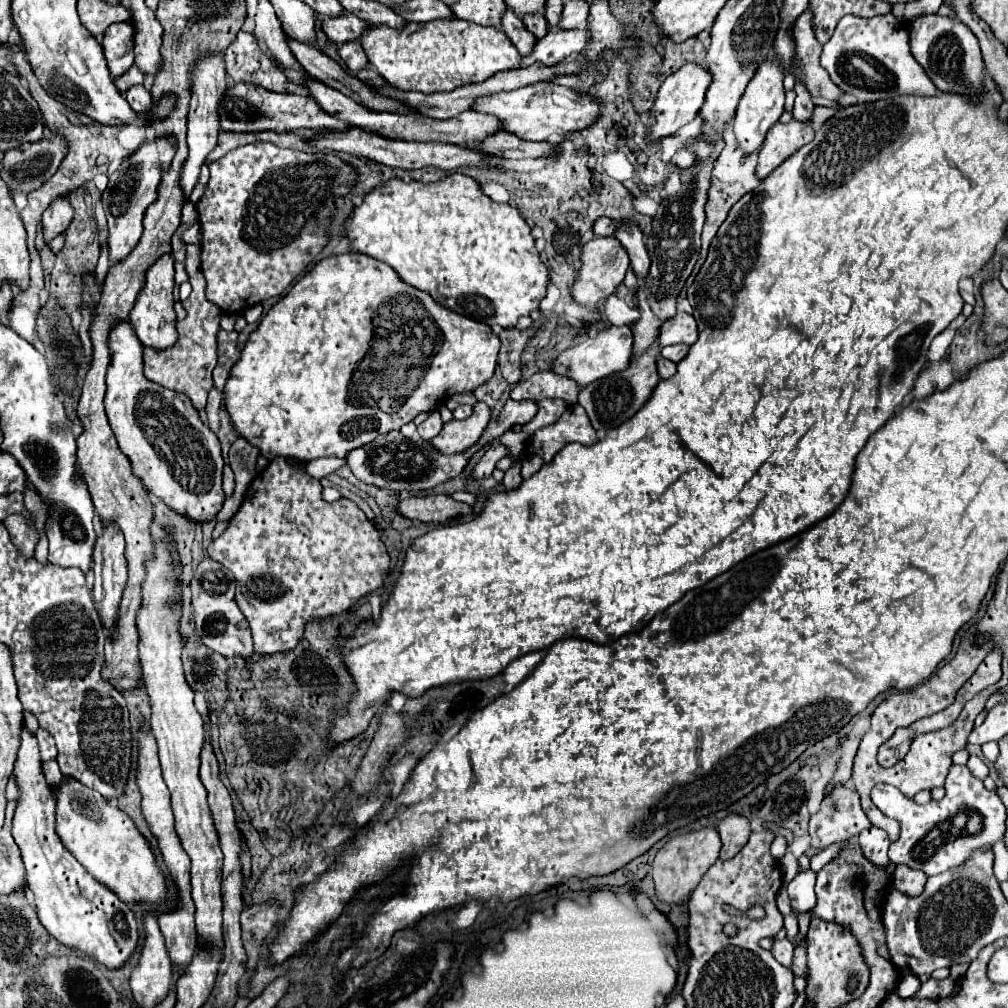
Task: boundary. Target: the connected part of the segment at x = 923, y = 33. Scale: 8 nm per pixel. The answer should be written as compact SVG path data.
M927 14L911 24L911 54L931 76L931 82L939 92L963 94L977 98L985 86L985 64L975 34L957 18Z

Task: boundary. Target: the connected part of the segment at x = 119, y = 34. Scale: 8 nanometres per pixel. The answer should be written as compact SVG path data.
M129 22L111 24L103 36L103 52L111 72L111 78L125 74L133 64L133 30Z

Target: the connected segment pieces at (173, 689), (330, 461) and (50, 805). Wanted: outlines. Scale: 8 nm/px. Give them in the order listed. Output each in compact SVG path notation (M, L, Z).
M153 536L153 556L145 562L147 576L141 584L141 608L137 612L139 630L139 662L143 684L149 694L151 706L151 730L157 738L159 760L163 768L163 778L171 790L171 806L175 814L175 830L181 838L185 852L191 858L191 886L195 902L197 934L215 944L221 950L223 930L221 930L221 864L223 852L219 848L217 832L213 828L213 818L207 806L207 792L199 780L199 756L205 742L203 718L193 704L193 690L187 686L181 666L183 636L179 632L181 620L181 578L173 572L175 558L169 552L169 544Z
M317 458L317 460L311 460L307 464L299 464L295 460L291 460L291 462L297 464L301 470L307 470L309 474L313 474L317 480L321 480L321 478L337 472L341 466L347 464L343 458Z
M23 724L21 728L21 746L17 750L17 760L13 768L15 782L19 786L19 796L17 796L17 808L13 816L13 838L21 850L21 858L25 864L25 884L27 888L35 894L35 908L41 924L47 928L47 932L59 940L65 946L79 948L81 952L93 956L97 962L105 964L107 968L121 968L135 952L139 932L137 932L137 920L131 908L121 902L107 886L97 882L77 860L67 852L67 848L57 840L55 834L55 798L51 792L51 786L47 784L41 768L41 756L39 756L39 744L35 734L27 730Z

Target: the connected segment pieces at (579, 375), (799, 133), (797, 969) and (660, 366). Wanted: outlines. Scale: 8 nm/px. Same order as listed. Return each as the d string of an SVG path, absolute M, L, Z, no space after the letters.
M609 326L601 332L597 332L595 336L589 336L587 340L583 340L581 344L567 348L565 352L561 352L553 362L551 362L551 372L559 374L559 376L567 376L571 380L577 382L579 388L585 388L587 384L605 378L613 372L621 372L629 366L629 356L633 350L633 332L629 326Z
M791 120L789 124L777 122L769 132L759 150L757 178L767 178L779 164L783 164L791 154L795 154L801 146L805 146L813 138L811 124L801 124Z
M805 940L801 942L801 946L795 948L795 954L793 954L793 966L791 970L797 974L797 976L805 976Z
M659 356L657 358L657 372L659 372L659 376L665 380L665 378L671 378L673 374L675 374L675 362L671 362L671 360L665 360L663 356Z

